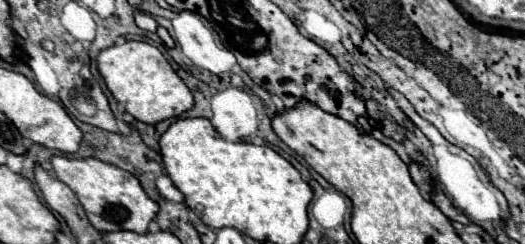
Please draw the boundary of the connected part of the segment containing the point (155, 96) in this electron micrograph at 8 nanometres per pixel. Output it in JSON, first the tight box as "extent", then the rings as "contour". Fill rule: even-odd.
{"extent":[97,40,193,124],"contour":[[[129,40],[101,50],[97,56],[97,68],[115,100],[123,104],[125,110],[139,122],[157,124],[165,118],[177,118],[193,108],[193,96],[189,88],[171,68],[165,56],[147,42]]]}

